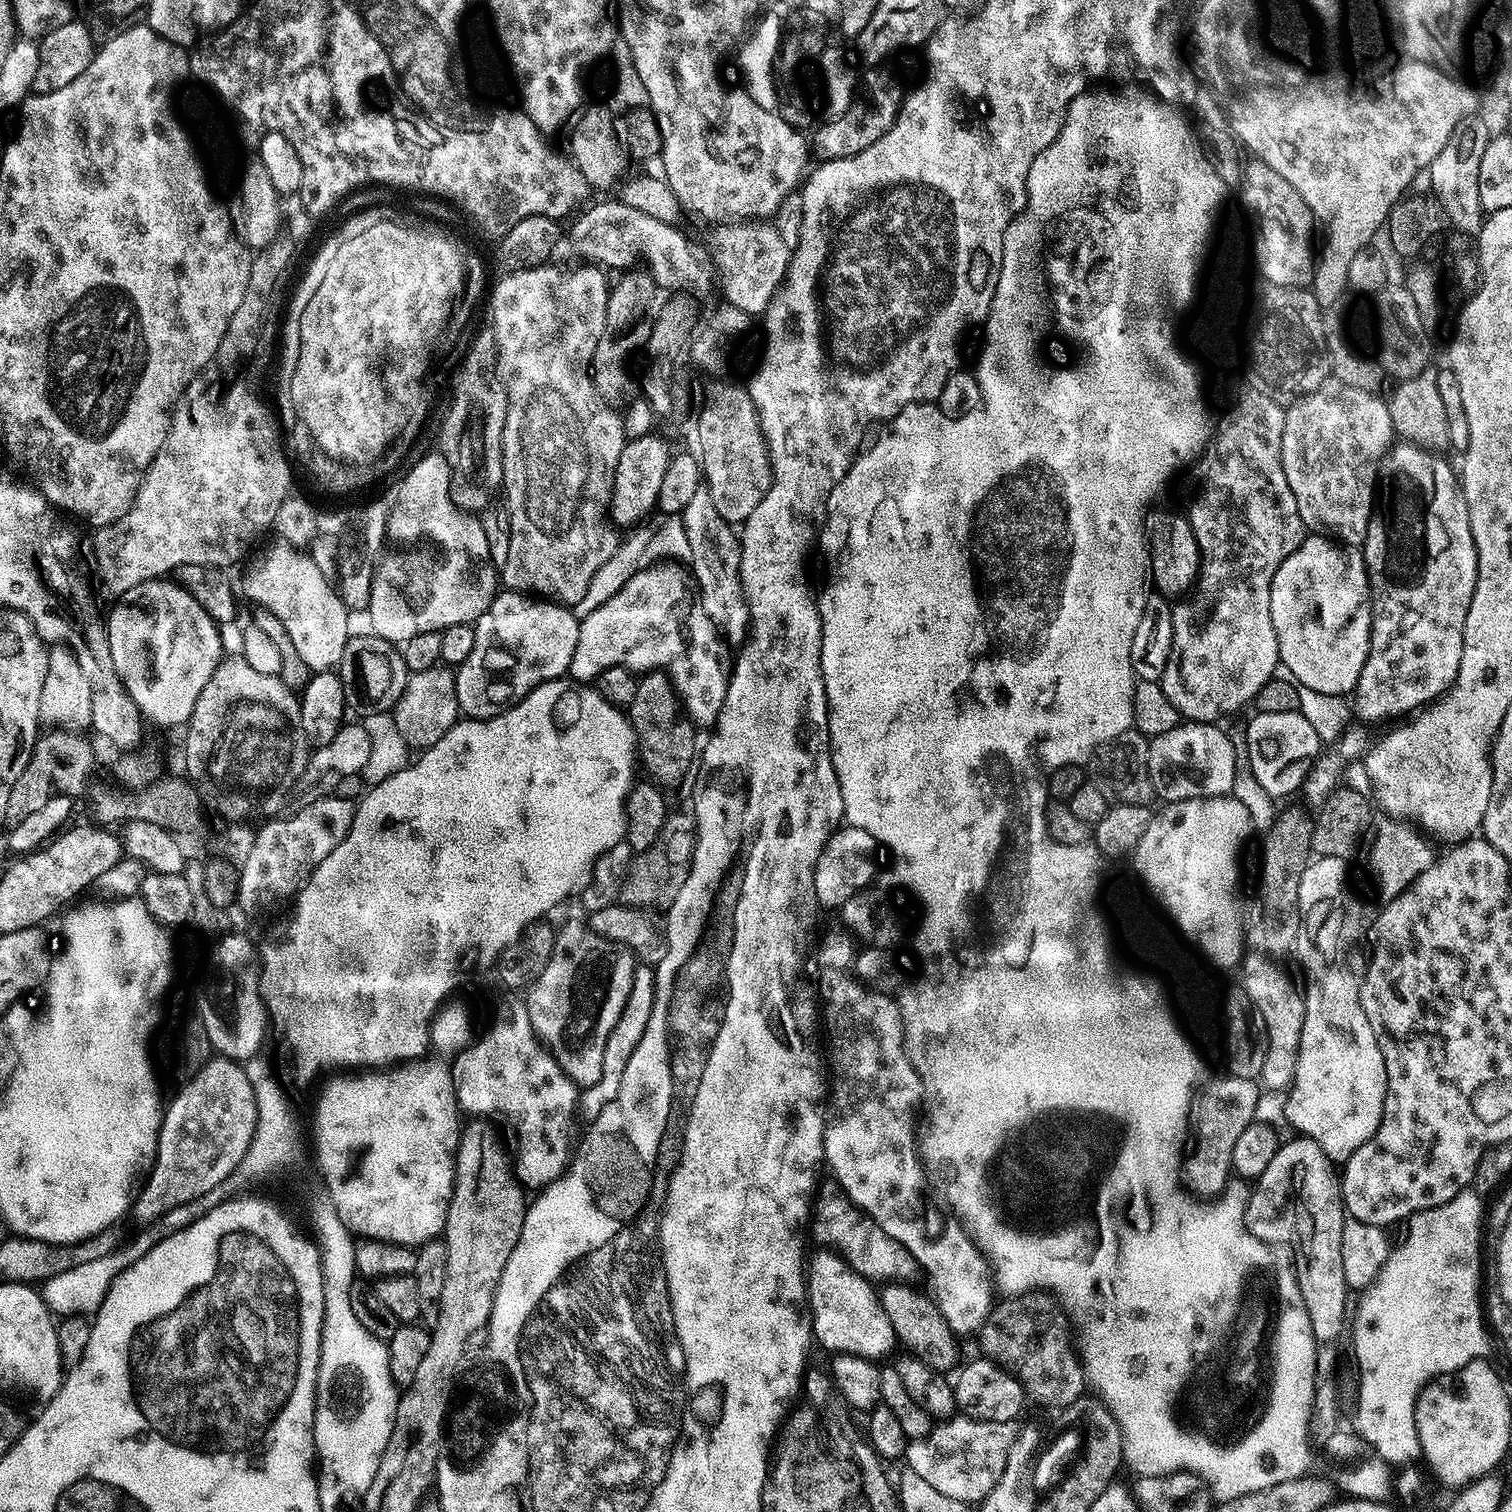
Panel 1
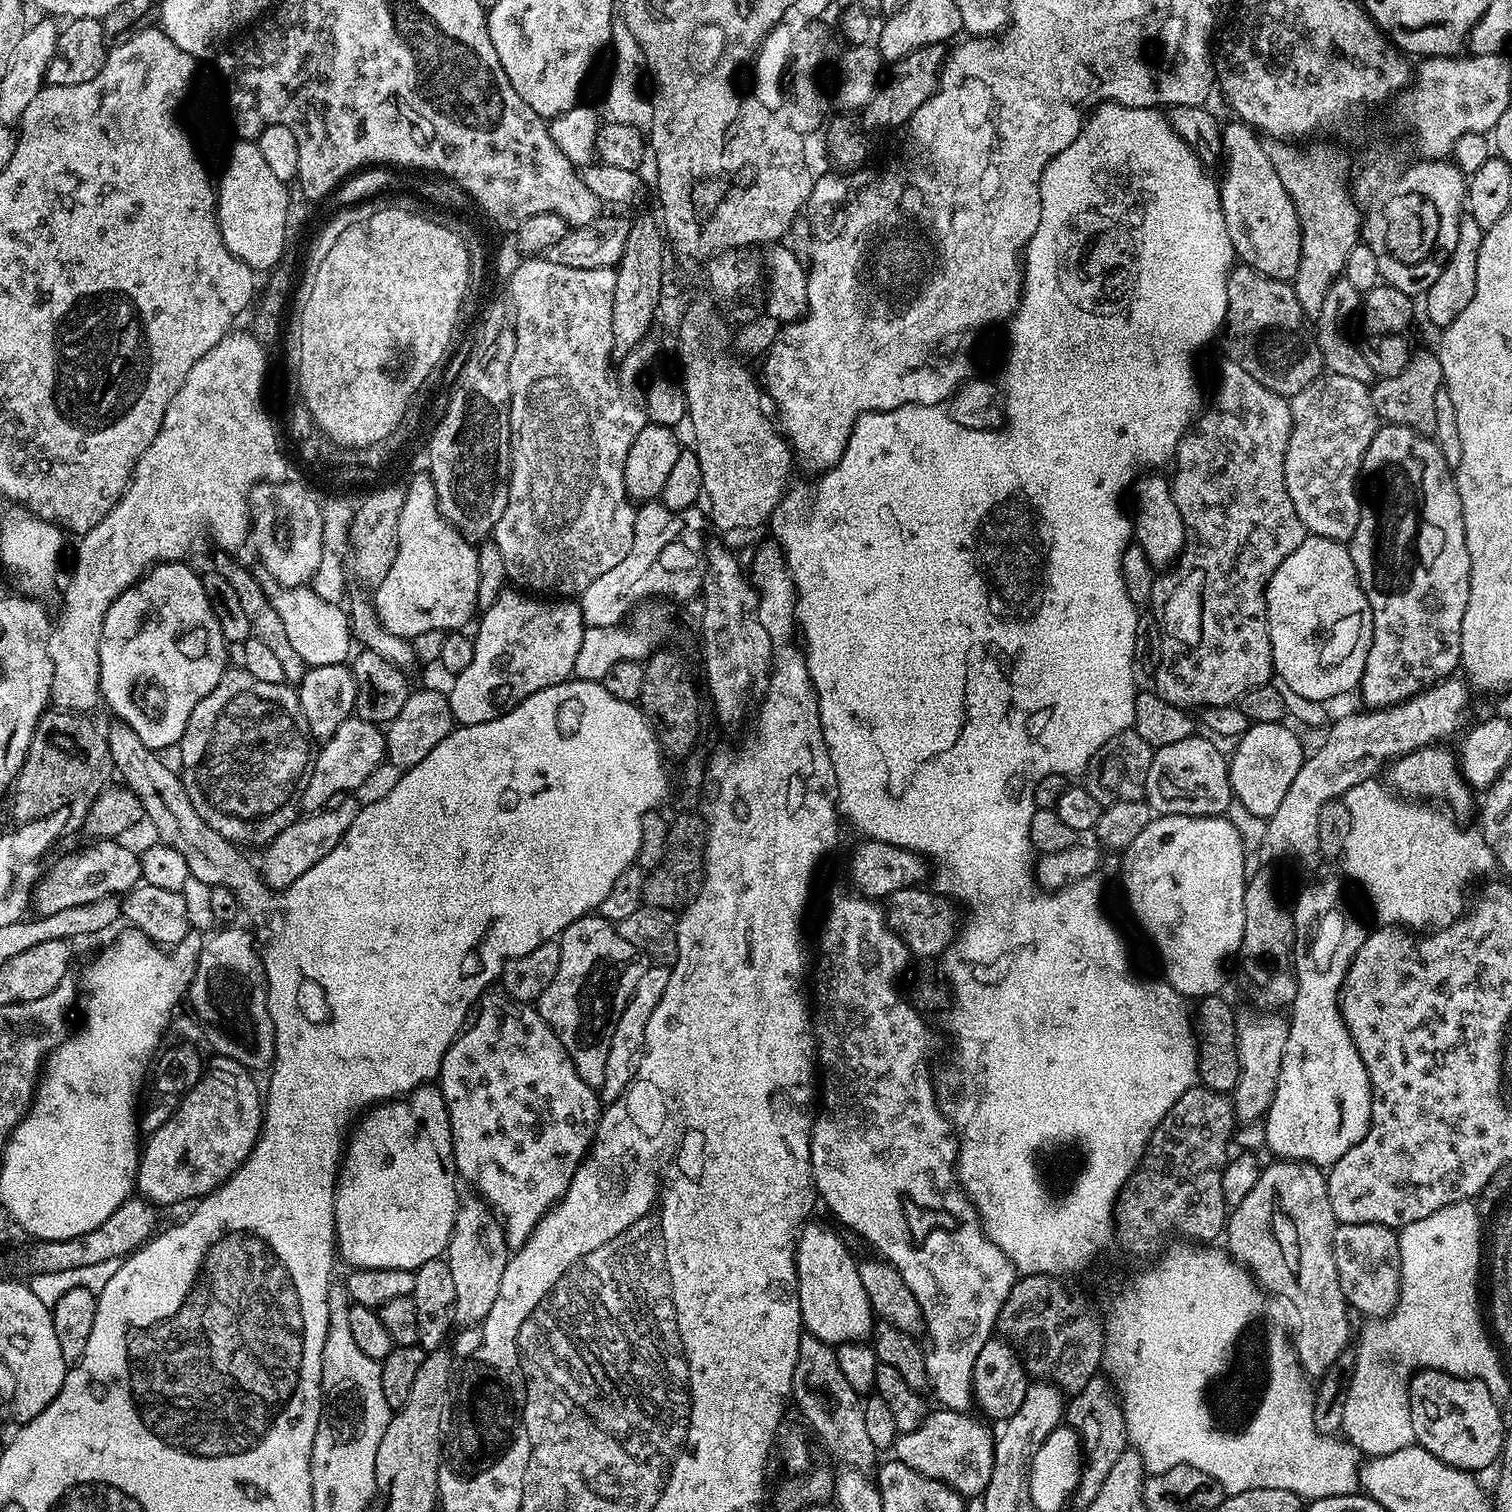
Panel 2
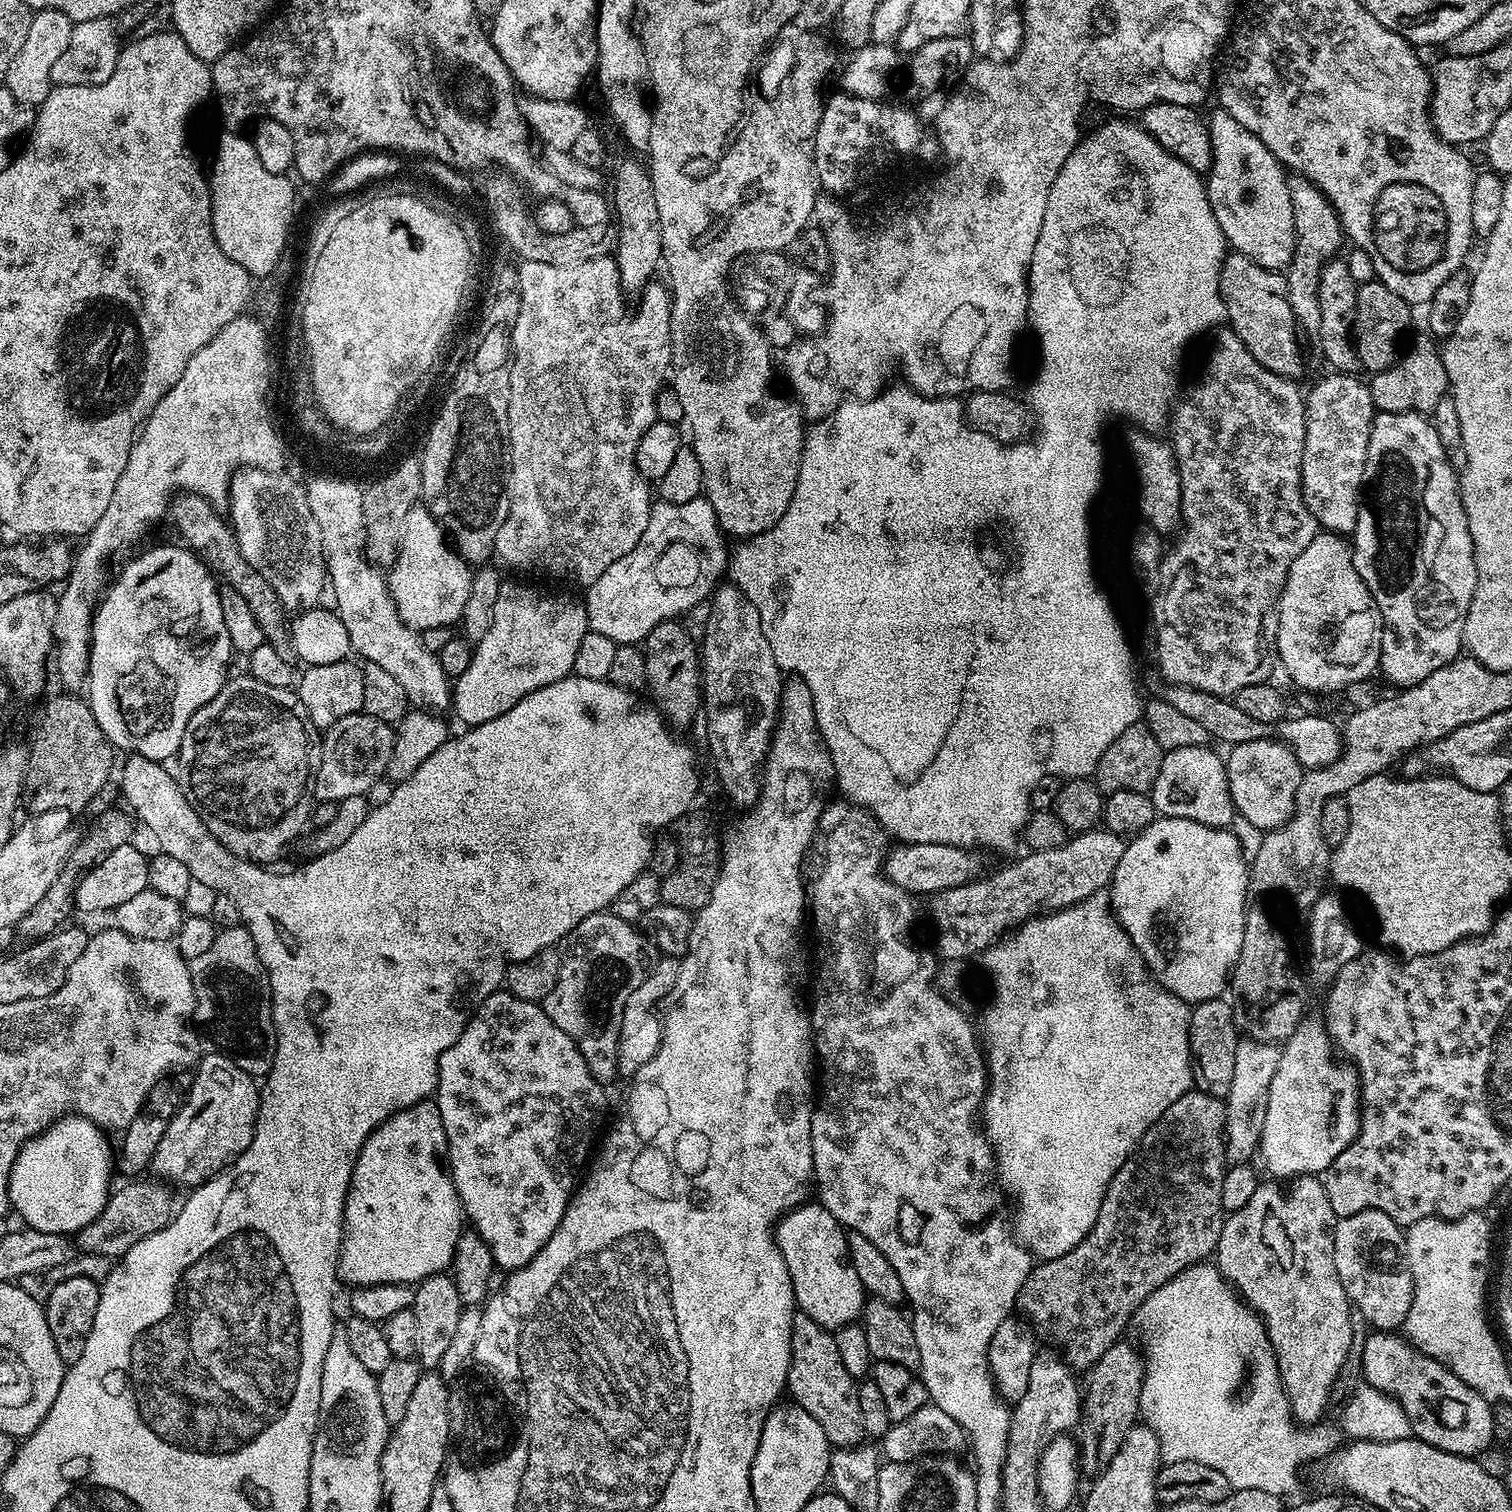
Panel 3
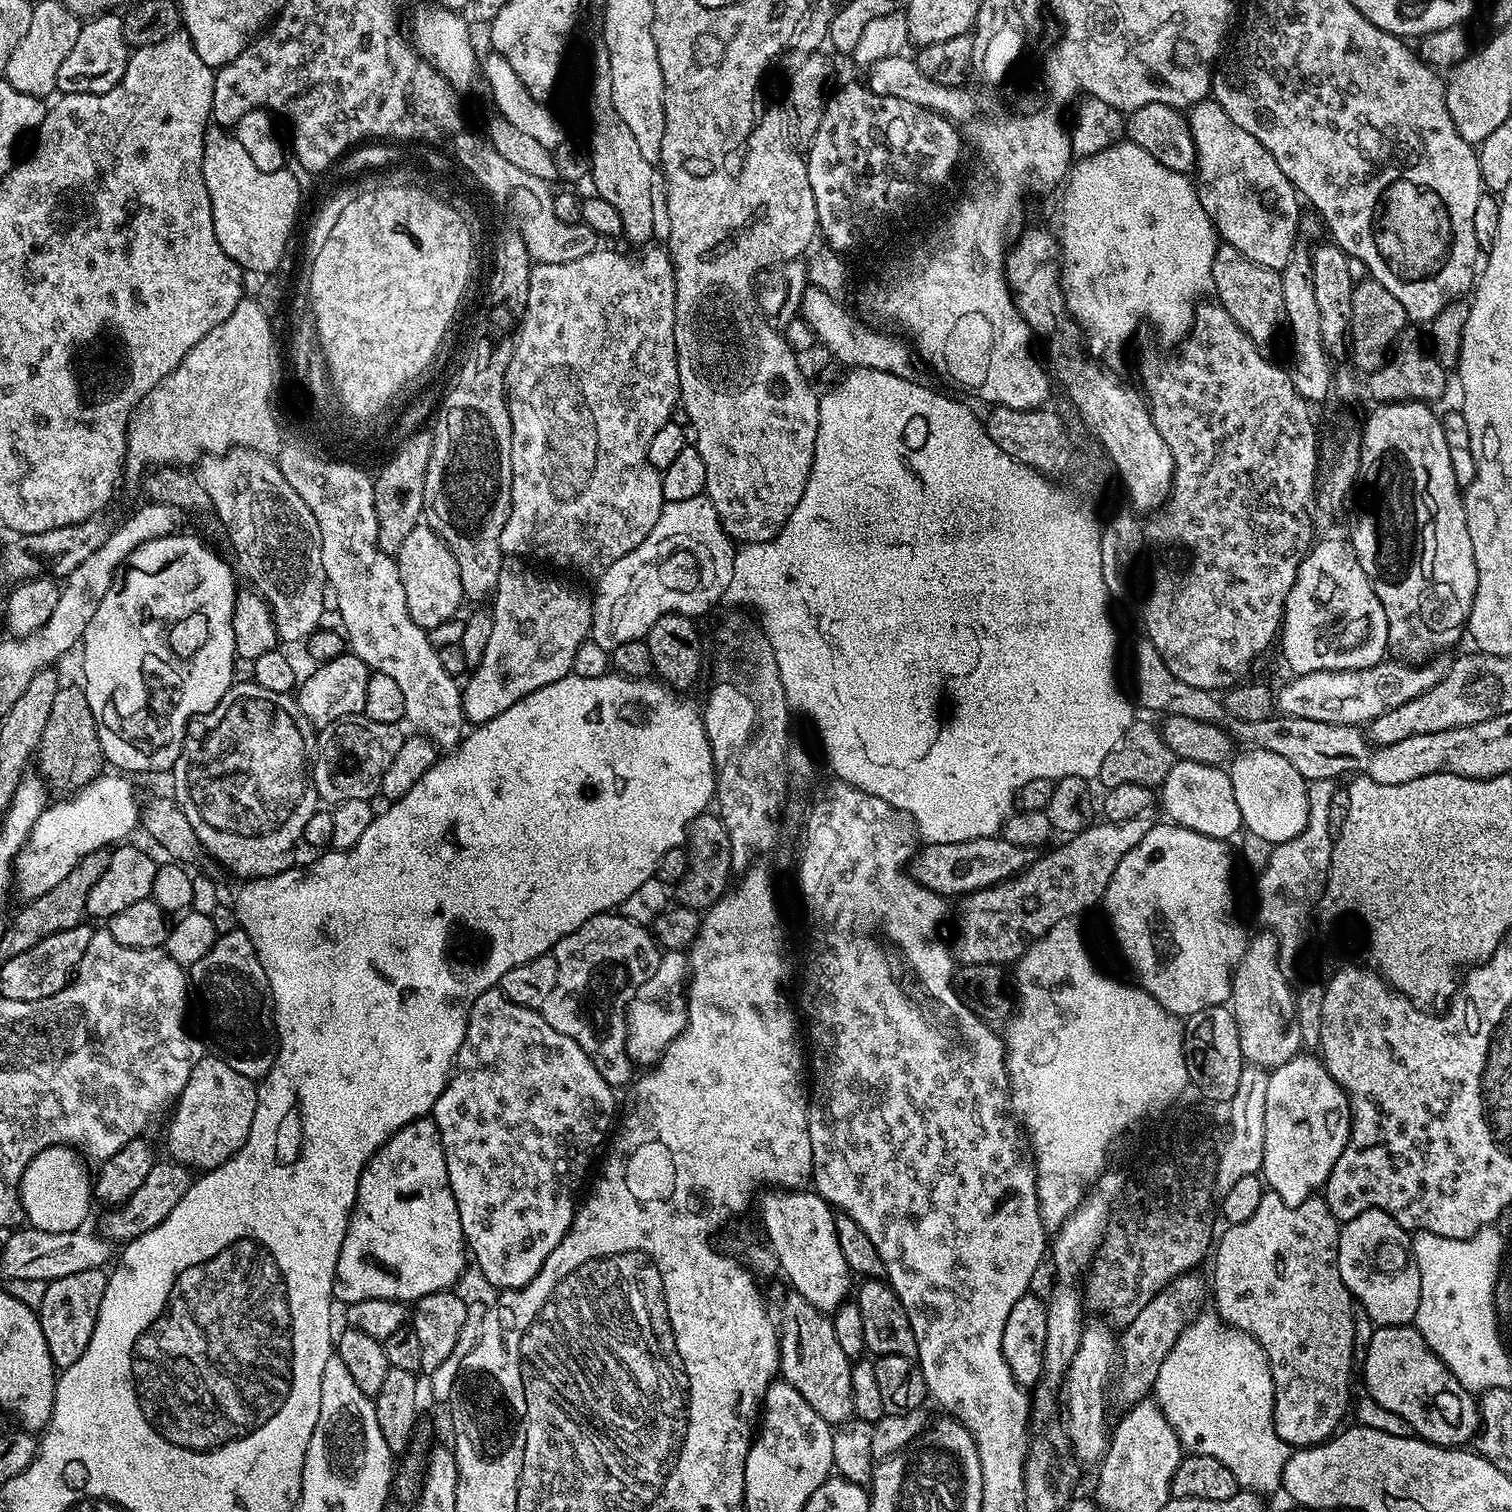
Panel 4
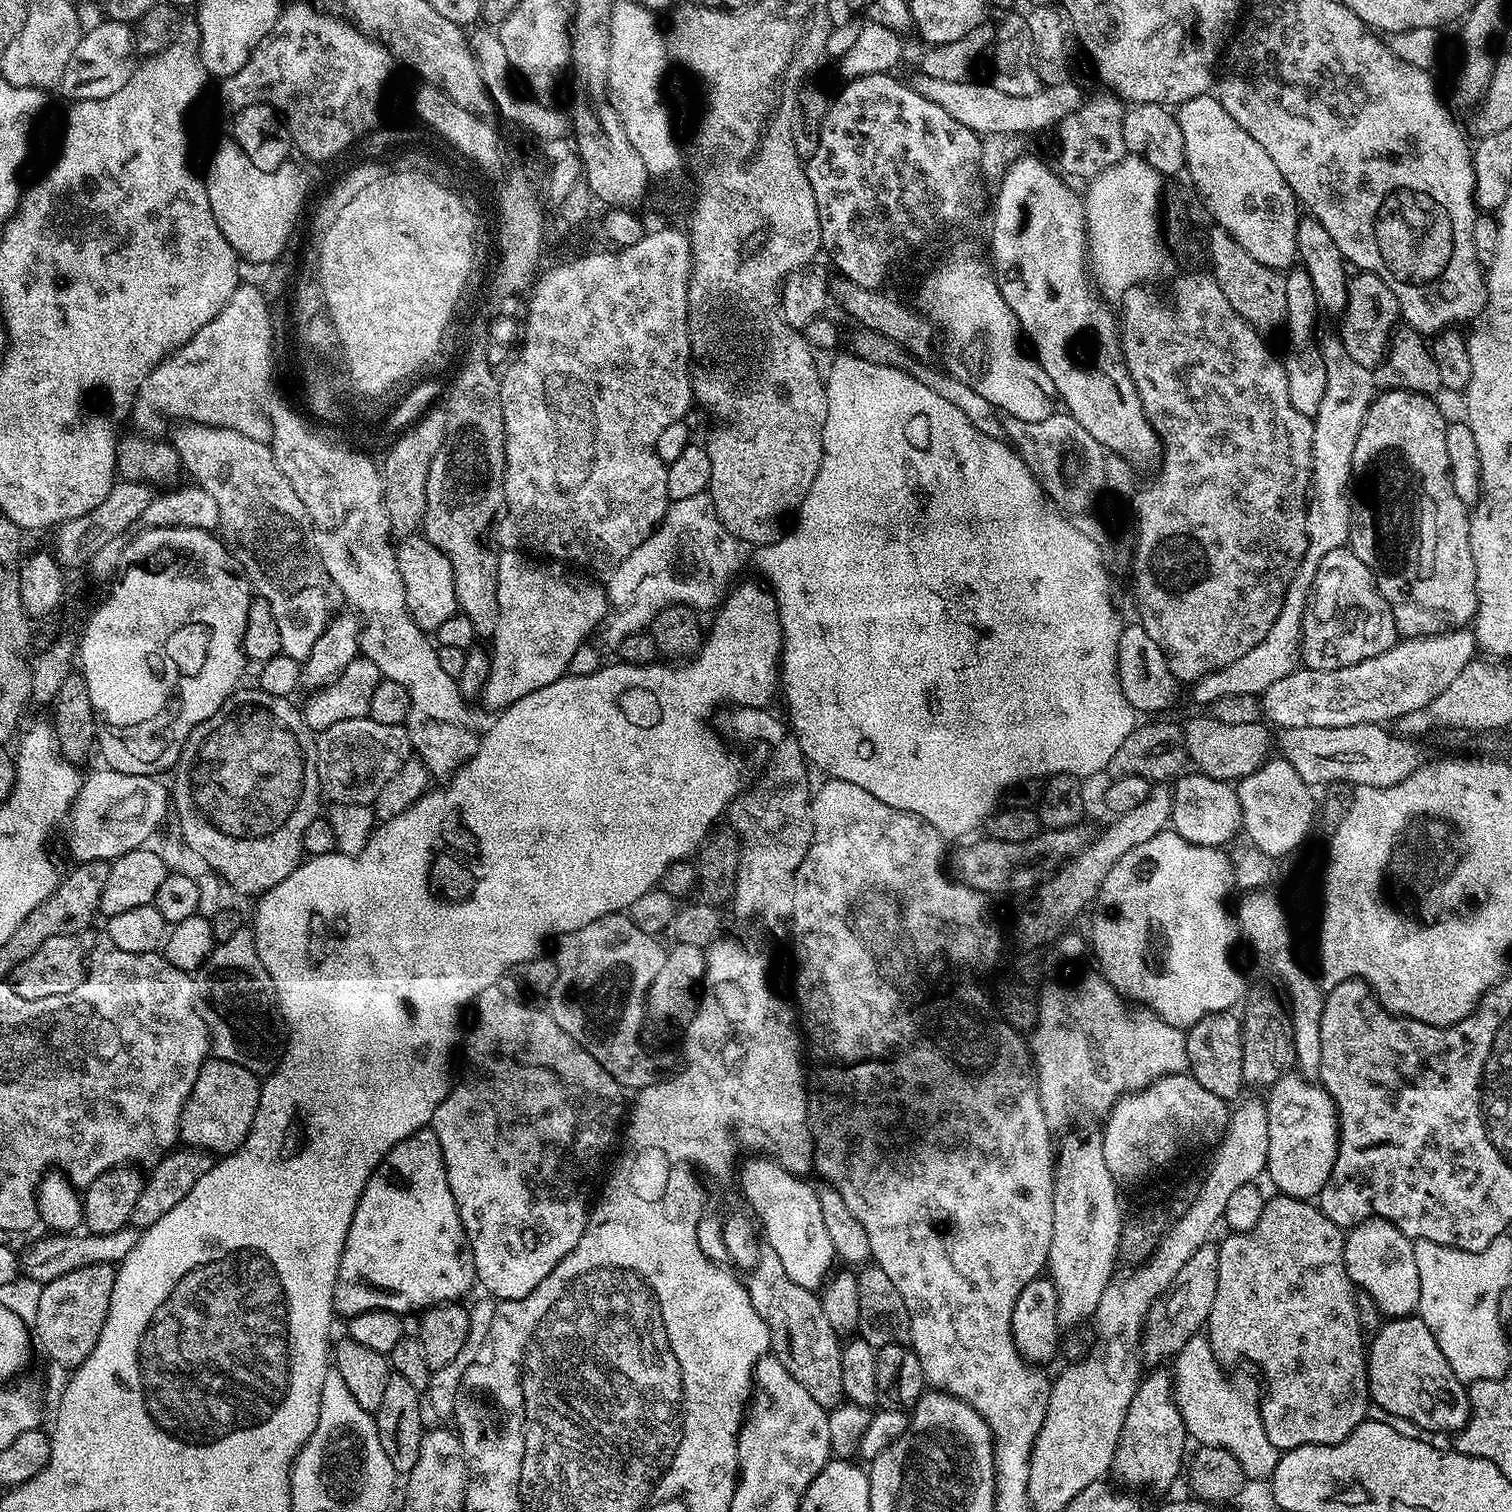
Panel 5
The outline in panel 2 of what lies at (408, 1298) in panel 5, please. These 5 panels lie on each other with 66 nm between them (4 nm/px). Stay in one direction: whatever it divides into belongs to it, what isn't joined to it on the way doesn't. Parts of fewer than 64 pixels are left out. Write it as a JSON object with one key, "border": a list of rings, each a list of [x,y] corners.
{"border":[[[421,1086],[413,1092],[407,1093],[406,1098],[401,1099],[399,1102],[385,1102],[375,1105],[355,1125],[354,1131],[346,1144],[346,1155],[340,1162],[340,1175],[336,1177],[336,1213],[334,1214],[334,1222],[336,1223],[336,1246],[339,1259],[341,1261],[344,1259],[349,1264],[349,1269],[352,1270],[410,1273],[415,1273],[416,1269],[422,1266],[422,1262],[441,1259],[447,1253],[448,1243],[452,1237],[454,1222],[456,1221],[456,1210],[458,1207],[456,1184],[458,1185],[458,1173],[456,1171],[456,1160],[452,1157],[450,1118],[446,1110],[446,1102],[442,1098],[439,1087]]]}

